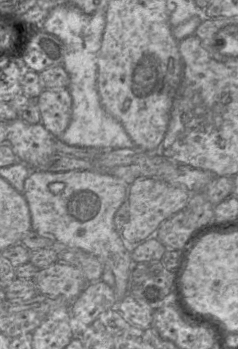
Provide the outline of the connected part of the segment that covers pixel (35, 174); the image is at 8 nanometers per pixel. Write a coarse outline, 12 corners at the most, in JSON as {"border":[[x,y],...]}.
{"border":[[33,170],[32,230],[108,266],[118,302],[137,264],[114,224],[129,184]]}

